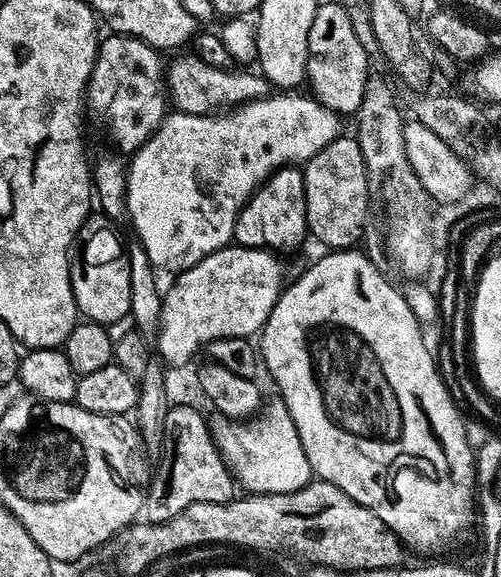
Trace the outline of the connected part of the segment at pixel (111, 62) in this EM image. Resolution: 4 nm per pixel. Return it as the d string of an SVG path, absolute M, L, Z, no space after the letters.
M108 33L99 40L86 103L104 118L108 135L120 153L135 153L160 127L170 100L166 90L166 59L156 48L129 35Z

